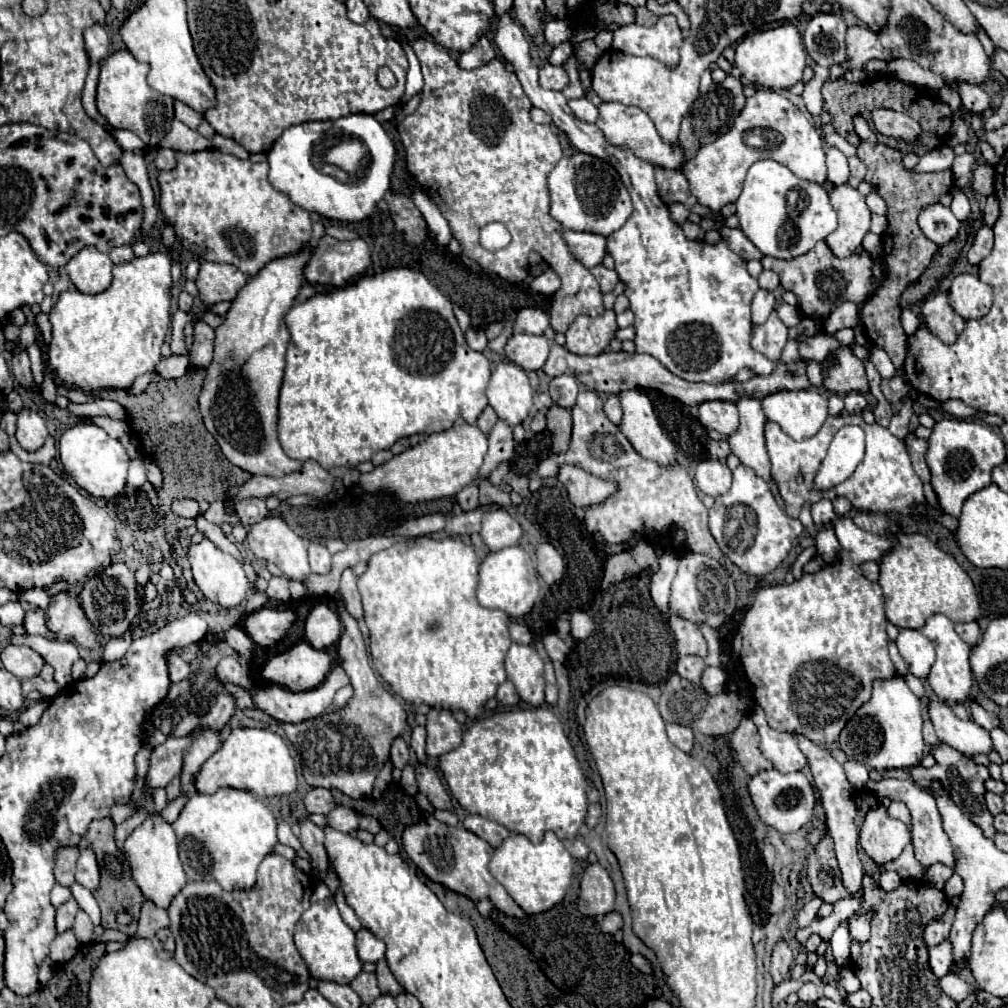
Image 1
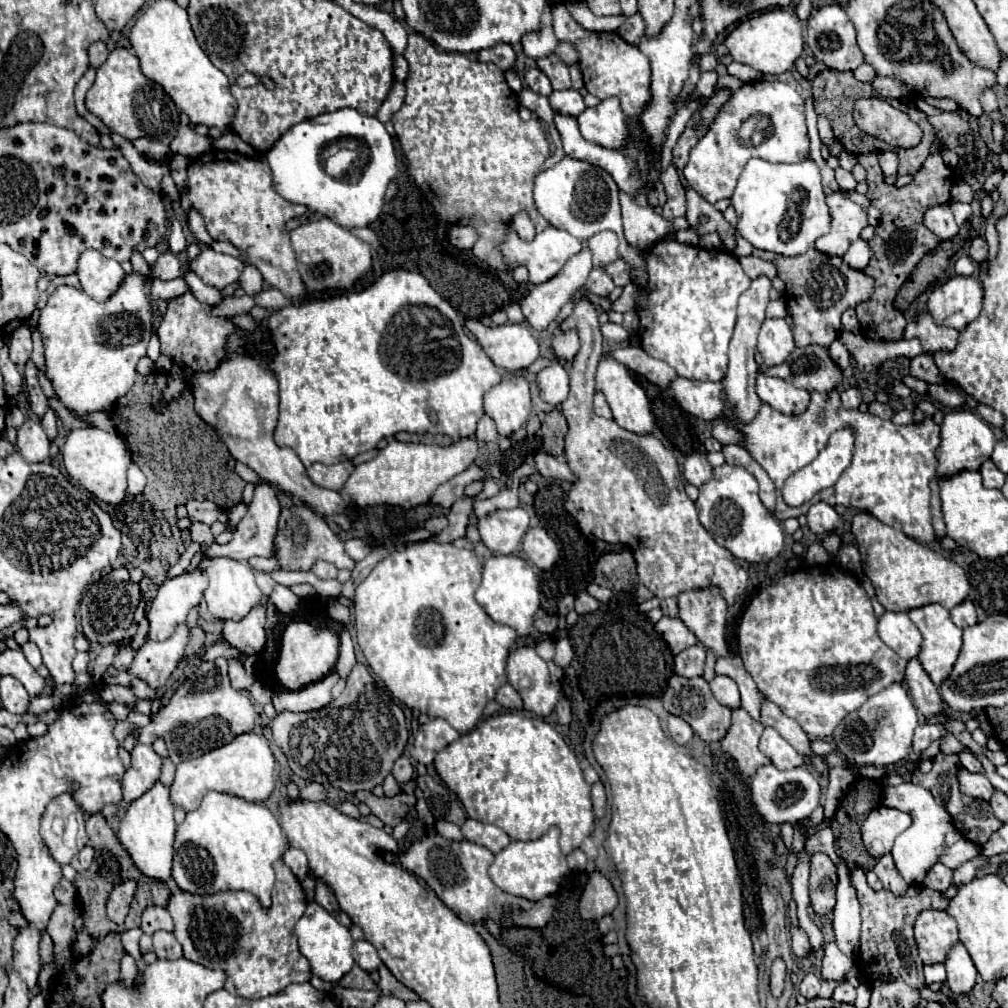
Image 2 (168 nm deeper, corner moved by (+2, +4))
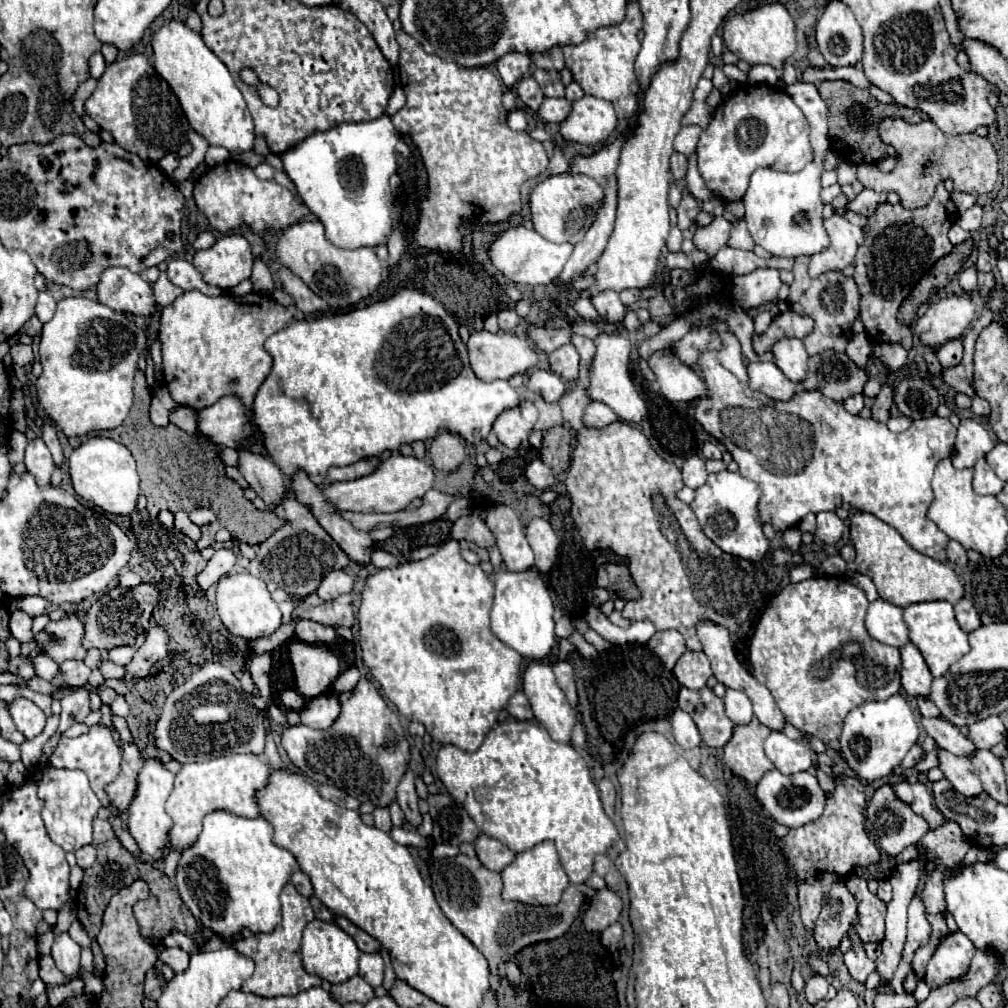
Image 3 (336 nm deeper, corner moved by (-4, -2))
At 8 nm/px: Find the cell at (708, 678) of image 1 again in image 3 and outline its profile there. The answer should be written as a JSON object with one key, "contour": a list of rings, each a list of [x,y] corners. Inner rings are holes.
{"contour":[[[731,688],[725,694],[725,712],[739,726],[749,724],[753,718],[751,700],[747,698],[747,694],[739,692],[739,690],[731,690]]]}

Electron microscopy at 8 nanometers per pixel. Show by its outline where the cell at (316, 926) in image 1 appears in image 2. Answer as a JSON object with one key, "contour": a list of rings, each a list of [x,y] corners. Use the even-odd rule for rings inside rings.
{"contour":[[[315,900],[307,904],[305,914],[301,916],[301,920],[295,924],[295,934],[299,938],[299,950],[301,954],[309,960],[311,964],[311,972],[315,976],[319,976],[325,982],[339,982],[355,964],[353,960],[353,938],[349,928],[345,928],[343,924],[339,924],[335,920],[335,916],[331,912],[327,912],[321,904],[317,904]]]}

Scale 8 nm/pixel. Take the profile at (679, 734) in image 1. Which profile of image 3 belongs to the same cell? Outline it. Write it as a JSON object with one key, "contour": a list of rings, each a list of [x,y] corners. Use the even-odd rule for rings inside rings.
{"contour":[[[677,708],[671,716],[671,724],[673,724],[673,736],[681,748],[695,748],[701,744],[701,734],[697,730],[697,724],[687,712]]]}

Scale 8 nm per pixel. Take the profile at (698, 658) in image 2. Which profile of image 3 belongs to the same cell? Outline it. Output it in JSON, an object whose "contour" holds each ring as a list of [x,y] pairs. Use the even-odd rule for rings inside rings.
{"contour":[[[685,652],[675,668],[673,668],[675,678],[679,680],[681,686],[697,690],[703,688],[707,678],[711,676],[711,668],[709,668],[709,660],[703,652]]]}

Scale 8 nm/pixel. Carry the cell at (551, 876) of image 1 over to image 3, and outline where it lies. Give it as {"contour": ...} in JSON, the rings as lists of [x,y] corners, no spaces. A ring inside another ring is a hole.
{"contour":[[[547,840],[541,842],[521,854],[517,854],[515,862],[511,862],[503,872],[503,900],[505,902],[523,902],[531,906],[551,906],[561,900],[563,888],[567,888],[569,878],[559,864],[559,856],[555,852],[555,846]]]}

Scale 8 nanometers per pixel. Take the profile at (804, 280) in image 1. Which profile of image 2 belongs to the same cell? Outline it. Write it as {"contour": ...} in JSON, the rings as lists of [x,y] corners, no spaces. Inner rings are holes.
{"contour":[[[811,246],[805,254],[795,258],[785,258],[777,254],[754,248],[756,257],[772,262],[777,266],[777,276],[785,282],[785,302],[795,326],[797,346],[829,346],[841,334],[841,314],[847,308],[855,308],[873,294],[873,278],[855,270],[843,262],[839,256],[829,256]]]}

